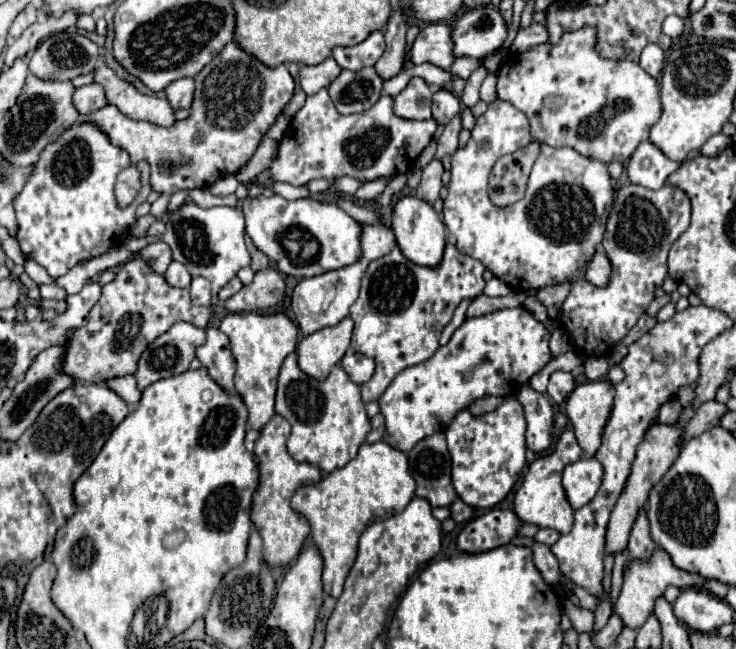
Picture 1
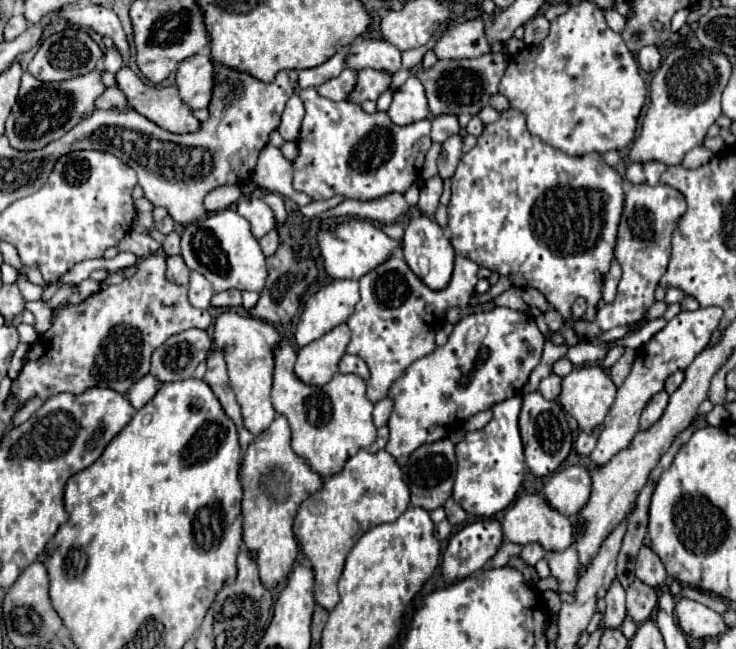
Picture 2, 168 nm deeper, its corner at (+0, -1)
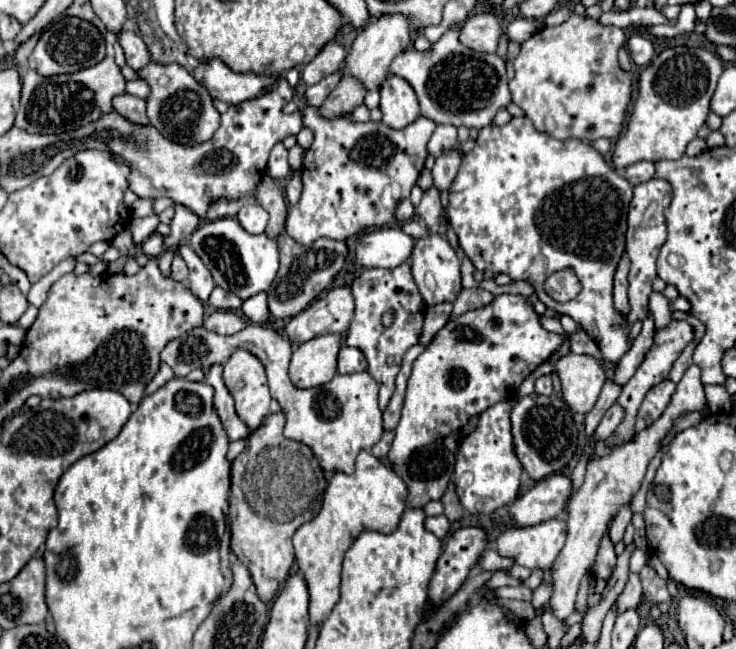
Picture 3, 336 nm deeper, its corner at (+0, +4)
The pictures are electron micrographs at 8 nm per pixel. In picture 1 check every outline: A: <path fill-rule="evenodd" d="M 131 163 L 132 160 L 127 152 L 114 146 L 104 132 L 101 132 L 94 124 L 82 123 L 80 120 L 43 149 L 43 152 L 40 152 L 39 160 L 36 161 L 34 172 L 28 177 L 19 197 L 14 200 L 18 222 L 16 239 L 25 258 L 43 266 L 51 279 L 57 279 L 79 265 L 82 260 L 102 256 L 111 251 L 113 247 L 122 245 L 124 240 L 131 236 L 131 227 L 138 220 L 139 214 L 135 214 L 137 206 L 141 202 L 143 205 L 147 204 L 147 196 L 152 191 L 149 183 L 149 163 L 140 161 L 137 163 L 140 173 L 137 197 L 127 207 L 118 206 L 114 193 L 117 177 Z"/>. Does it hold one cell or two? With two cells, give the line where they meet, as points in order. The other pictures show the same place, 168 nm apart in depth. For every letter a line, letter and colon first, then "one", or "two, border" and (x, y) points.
A: one

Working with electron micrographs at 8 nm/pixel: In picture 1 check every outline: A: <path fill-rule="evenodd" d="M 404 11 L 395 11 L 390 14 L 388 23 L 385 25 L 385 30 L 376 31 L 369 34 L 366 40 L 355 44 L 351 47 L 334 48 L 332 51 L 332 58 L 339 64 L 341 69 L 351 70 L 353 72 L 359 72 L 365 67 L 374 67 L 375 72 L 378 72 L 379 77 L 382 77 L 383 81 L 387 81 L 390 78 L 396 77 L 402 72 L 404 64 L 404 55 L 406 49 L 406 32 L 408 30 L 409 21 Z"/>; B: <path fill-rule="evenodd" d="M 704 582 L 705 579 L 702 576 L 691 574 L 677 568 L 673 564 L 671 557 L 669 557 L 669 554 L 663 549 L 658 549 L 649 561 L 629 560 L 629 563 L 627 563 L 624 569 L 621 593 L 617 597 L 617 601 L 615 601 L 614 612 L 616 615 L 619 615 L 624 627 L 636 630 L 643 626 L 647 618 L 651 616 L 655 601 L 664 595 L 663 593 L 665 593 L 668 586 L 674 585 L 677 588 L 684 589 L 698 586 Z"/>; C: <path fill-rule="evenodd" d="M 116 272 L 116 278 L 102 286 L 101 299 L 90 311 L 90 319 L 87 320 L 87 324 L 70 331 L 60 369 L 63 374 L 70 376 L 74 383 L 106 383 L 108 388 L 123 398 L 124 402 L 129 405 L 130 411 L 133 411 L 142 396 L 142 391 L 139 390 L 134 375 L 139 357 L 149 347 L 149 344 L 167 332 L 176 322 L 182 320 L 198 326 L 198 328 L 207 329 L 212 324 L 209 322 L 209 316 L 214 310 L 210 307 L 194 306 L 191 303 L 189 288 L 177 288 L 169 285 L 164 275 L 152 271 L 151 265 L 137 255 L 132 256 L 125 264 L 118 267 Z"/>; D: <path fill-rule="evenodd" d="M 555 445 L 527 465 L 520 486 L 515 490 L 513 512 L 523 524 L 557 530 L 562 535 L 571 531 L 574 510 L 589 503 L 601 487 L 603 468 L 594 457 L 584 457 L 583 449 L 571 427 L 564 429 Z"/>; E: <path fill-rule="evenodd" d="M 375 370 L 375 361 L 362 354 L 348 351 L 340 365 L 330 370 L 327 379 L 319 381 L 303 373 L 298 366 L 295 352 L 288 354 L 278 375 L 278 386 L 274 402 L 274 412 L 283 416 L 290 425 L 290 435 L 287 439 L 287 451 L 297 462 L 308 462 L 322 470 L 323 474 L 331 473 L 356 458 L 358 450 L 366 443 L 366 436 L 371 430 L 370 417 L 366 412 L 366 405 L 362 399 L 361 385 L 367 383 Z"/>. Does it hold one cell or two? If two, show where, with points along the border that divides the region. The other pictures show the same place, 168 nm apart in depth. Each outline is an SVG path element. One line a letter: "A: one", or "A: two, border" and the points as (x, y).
A: two, border (384, 30), (385, 46), (383, 52), (373, 64), (374, 66)
B: one
C: two, border (133, 375), (113, 377), (106, 382)
D: two, border (583, 456), (569, 463), (561, 473), (564, 496), (573, 511)
E: two, border (340, 364), (348, 377), (360, 386)

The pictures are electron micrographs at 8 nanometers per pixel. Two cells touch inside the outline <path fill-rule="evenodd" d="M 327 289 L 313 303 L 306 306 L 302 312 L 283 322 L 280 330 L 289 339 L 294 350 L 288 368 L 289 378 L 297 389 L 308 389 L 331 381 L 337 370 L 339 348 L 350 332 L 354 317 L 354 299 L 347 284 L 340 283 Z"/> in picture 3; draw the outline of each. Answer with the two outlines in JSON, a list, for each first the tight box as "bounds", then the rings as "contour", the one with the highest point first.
[{"bounds":[280,283,355,347],"contour":[[[344,283],[340,284],[342,286],[339,286],[339,288],[337,288],[337,284],[331,289],[327,289],[313,303],[306,306],[302,312],[283,322],[285,326],[280,327],[280,330],[286,335],[292,346],[296,347],[298,344],[311,340],[311,338],[327,334],[337,334],[341,336],[343,342],[346,340],[354,317],[355,306],[350,287]]]},{"bounds":[288,336,341,389],"contour":[[[317,336],[294,347],[288,368],[289,378],[297,389],[308,389],[331,381],[337,370],[341,336]]]}]

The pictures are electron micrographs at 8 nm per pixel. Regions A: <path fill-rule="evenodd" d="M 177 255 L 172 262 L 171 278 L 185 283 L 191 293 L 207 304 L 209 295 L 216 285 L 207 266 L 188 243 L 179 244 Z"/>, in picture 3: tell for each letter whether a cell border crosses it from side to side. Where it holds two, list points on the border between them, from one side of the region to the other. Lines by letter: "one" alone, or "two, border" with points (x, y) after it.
A: two, border (177, 254), (188, 269), (185, 282)

